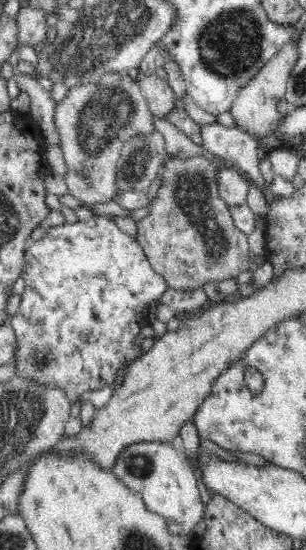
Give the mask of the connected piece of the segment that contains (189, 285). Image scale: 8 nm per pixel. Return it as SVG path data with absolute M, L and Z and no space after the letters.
M194 156L188 160L174 160L166 164L166 172L162 174L162 188L156 194L152 204L150 216L135 222L137 228L137 241L142 247L150 266L165 278L170 290L194 292L204 290L206 284L220 283L229 278L237 278L242 272L248 270L252 263L248 237L236 228L229 205L218 195L216 186L216 166L202 156Z

